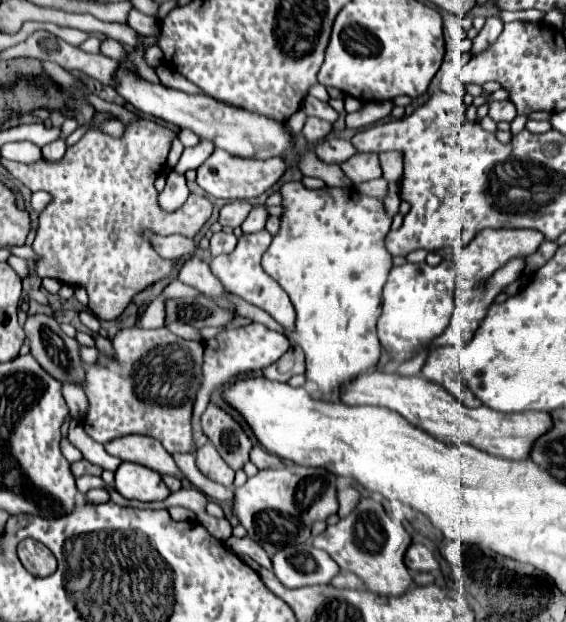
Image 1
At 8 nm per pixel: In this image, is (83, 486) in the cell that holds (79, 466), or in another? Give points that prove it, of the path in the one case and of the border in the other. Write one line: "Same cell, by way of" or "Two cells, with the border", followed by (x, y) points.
Two cells, with the border (75, 478), (81, 477), (82, 475), (102, 476)

